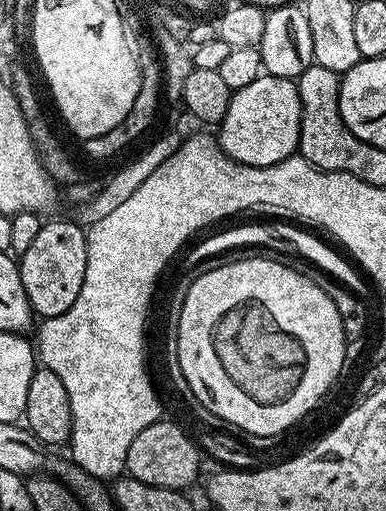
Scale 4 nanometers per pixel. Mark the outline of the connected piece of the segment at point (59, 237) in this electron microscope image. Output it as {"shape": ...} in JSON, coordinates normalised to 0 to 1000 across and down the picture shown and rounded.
{"shape":[[[124,434],[106,440],[78,485],[49,499],[47,519],[57,540],[57,564],[78,587],[85,609],[106,624],[137,622],[181,603],[202,587],[212,548],[223,548],[228,507],[228,460],[220,444],[197,434]]]}

